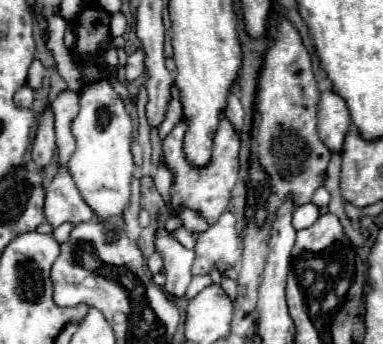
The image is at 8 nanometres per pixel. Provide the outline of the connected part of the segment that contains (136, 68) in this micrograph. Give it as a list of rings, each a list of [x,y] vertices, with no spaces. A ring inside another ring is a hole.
[[[141,48],[135,50],[133,54],[129,54],[127,66],[125,66],[125,80],[127,80],[127,82],[133,82],[135,78],[139,78],[139,76],[143,74],[143,70],[145,70],[143,60],[145,60],[145,54],[143,54]]]

